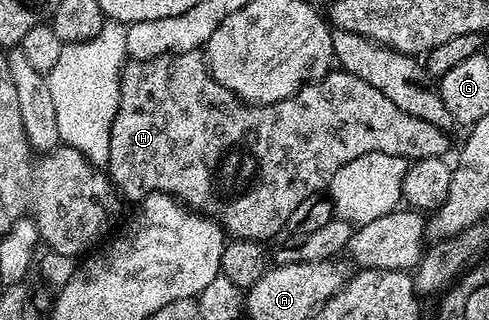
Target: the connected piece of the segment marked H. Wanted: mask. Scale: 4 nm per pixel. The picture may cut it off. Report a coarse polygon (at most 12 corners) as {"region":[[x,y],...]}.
{"region":[[201,51],[123,64],[105,167],[270,242],[362,154],[447,129],[331,70],[274,104]]}

